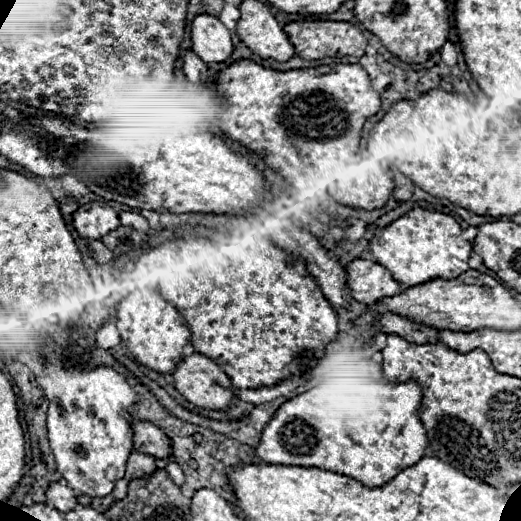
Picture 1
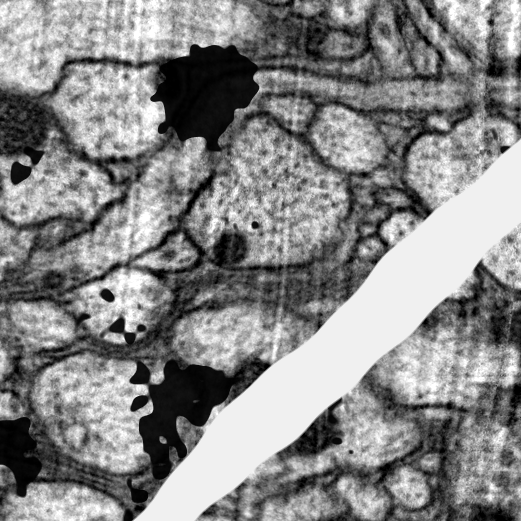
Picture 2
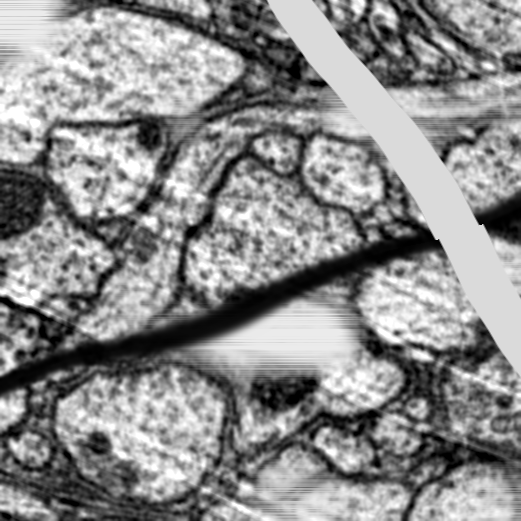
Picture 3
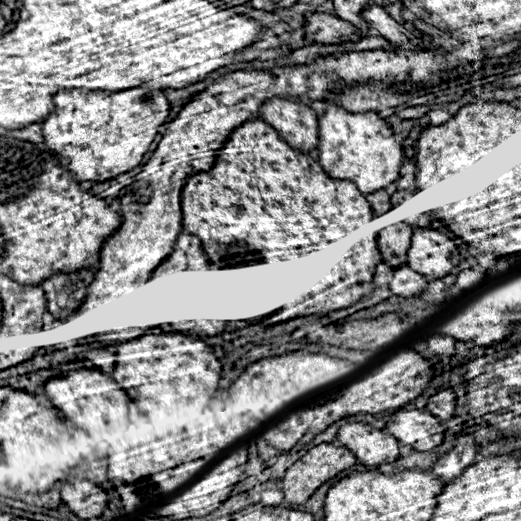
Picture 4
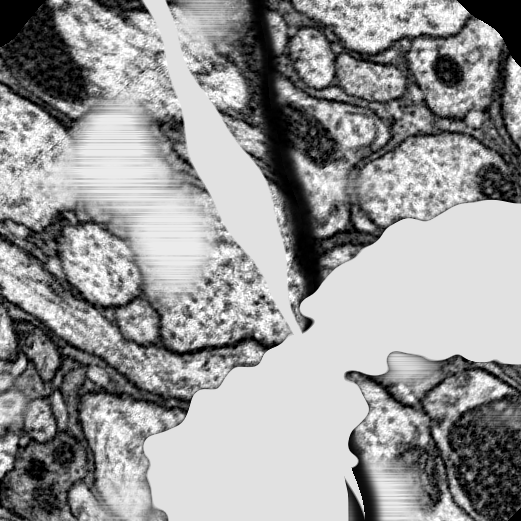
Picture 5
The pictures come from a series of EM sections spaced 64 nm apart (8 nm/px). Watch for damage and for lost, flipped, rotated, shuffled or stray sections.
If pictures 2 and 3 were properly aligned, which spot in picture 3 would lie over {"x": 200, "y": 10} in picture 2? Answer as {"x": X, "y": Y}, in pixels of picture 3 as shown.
{"x": 175, "y": 59}

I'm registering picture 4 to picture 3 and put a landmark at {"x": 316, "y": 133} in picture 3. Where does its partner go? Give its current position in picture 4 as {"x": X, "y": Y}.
{"x": 325, "y": 105}

